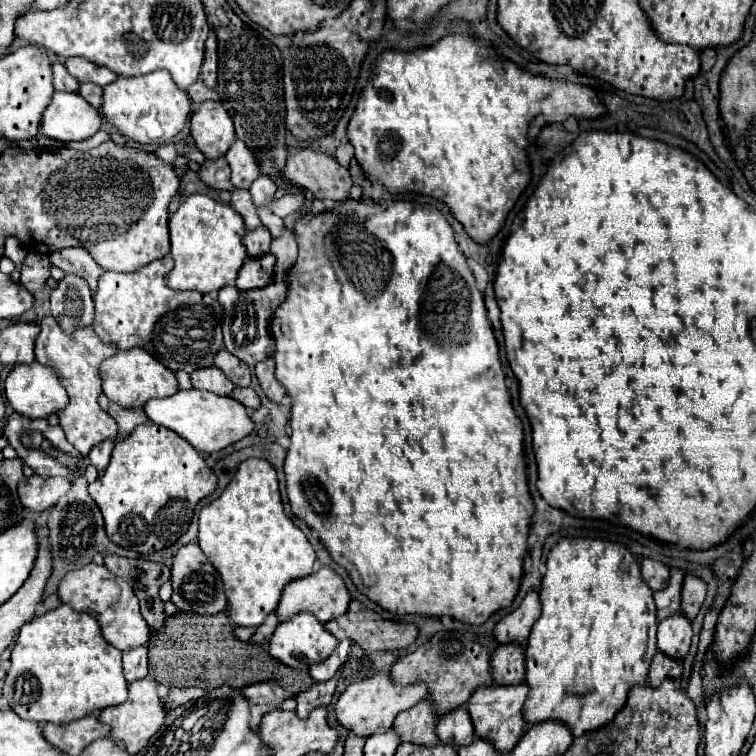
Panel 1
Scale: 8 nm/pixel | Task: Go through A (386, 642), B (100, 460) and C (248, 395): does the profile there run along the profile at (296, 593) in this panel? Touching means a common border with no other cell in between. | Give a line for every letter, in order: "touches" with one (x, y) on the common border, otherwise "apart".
A: touches (340, 615)
B: apart
C: apart

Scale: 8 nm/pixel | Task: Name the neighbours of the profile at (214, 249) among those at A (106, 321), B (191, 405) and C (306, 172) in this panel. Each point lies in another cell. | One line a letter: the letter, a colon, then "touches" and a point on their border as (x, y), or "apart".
A: touches (178, 289)
B: apart
C: apart

